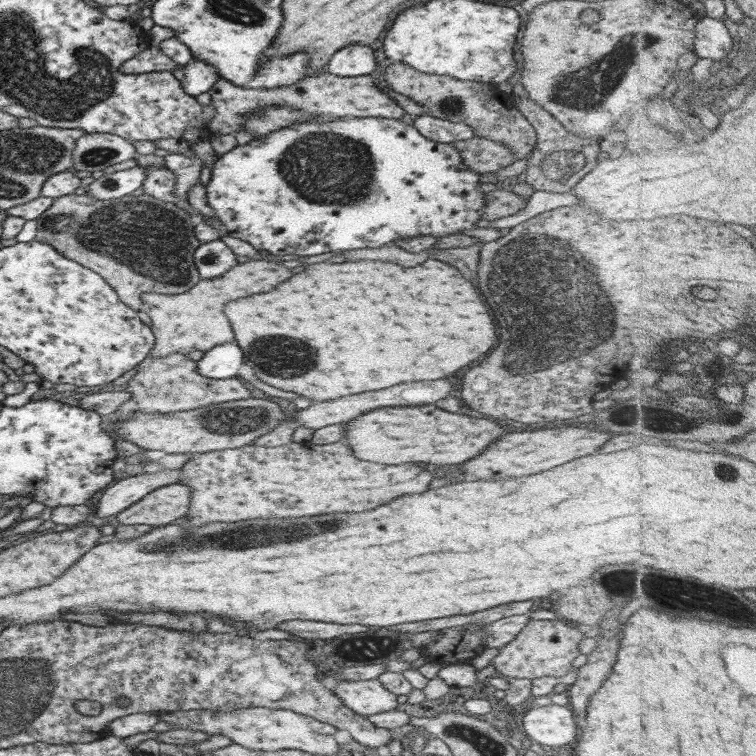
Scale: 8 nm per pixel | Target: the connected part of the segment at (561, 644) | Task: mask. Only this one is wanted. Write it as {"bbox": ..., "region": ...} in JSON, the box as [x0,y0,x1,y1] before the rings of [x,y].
{"bbox":[491,618,586,678],"region":[[[562,618],[554,620],[533,620],[525,624],[524,630],[511,640],[511,643],[501,646],[498,654],[491,660],[497,675],[503,678],[541,678],[552,676],[559,678],[571,668],[571,660],[579,656],[577,646],[586,636],[576,628],[570,628]]]}

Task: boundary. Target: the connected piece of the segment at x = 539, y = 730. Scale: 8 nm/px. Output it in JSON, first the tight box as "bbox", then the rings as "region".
{"bbox":[521,704,579,746],"region":[[[549,704],[530,708],[521,714],[521,724],[526,733],[526,737],[532,742],[543,744],[543,746],[565,746],[571,740],[575,741],[575,732],[579,732],[575,721],[575,714],[569,706],[559,706]]]}

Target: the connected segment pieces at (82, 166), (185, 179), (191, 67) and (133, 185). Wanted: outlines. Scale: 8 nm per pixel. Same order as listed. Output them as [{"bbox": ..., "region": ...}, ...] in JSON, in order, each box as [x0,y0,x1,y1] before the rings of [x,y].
[{"bbox":[72,133,136,172],"region":[[[84,133],[75,140],[72,167],[83,172],[105,170],[109,164],[134,159],[136,150],[130,141],[111,133]]]},{"bbox":[163,154,203,200],"region":[[[169,154],[163,156],[164,166],[173,172],[175,176],[175,185],[173,185],[173,194],[179,200],[187,200],[189,188],[193,188],[199,182],[199,174],[203,170],[203,160],[193,157],[188,158],[181,154]]]},{"bbox":[180,58,220,96],"region":[[[191,58],[186,65],[183,66],[183,78],[180,81],[180,88],[187,95],[197,96],[201,92],[209,91],[220,77],[215,71],[213,65]]]},{"bbox":[85,166,145,201],"region":[[[139,166],[111,174],[103,173],[87,186],[85,194],[104,201],[116,199],[137,190],[143,184],[143,178],[145,178],[145,169]]]}]

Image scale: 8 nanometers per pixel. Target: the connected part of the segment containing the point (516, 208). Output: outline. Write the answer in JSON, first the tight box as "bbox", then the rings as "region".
{"bbox":[481,189,526,220],"region":[[[501,189],[483,194],[485,206],[481,218],[485,220],[497,220],[504,216],[512,216],[525,208],[526,200],[514,194],[511,190]]]}

